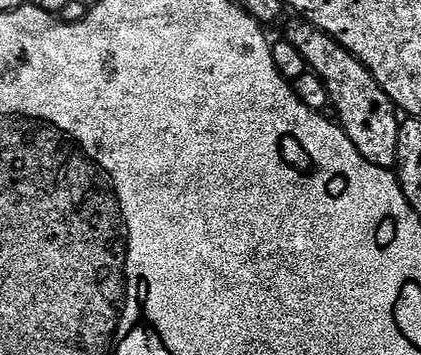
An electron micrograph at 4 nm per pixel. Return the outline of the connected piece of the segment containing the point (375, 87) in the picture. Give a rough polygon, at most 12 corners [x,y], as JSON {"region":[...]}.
{"region":[[295,21],[286,39],[329,89],[357,153],[396,166],[401,115],[332,35]]}

